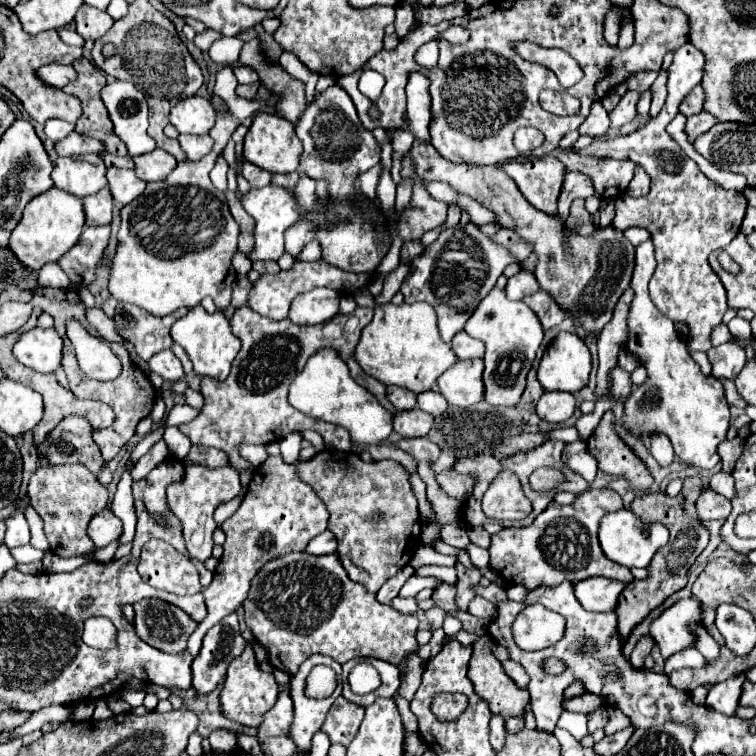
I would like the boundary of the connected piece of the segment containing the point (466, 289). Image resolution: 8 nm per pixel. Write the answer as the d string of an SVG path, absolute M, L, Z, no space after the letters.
M474 222L464 226L454 226L444 230L436 242L424 248L410 264L410 274L402 284L404 302L426 302L438 314L438 328L444 342L450 342L456 332L460 332L484 300L484 296L494 288L498 276L508 264L520 264L502 244L492 242Z

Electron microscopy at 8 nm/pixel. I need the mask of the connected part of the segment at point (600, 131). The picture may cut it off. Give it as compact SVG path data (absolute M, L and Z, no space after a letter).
M596 102L592 106L592 112L588 116L588 120L584 120L584 124L578 128L580 134L588 134L588 136L604 136L608 132L608 112L602 108L600 102Z

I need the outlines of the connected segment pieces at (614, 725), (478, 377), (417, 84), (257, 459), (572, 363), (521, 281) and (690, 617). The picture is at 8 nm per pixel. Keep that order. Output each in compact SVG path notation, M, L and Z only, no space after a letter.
M612 706L612 708L610 708L610 720L608 720L606 728L604 728L606 734L614 734L614 732L626 728L626 726L630 726L630 720L624 716L624 712L622 712L620 708Z
M480 358L458 360L438 378L438 390L444 394L448 404L468 408L484 398L482 386L484 364Z
M414 72L406 86L408 94L408 118L410 118L410 134L426 144L430 144L430 96L428 96L428 78L424 74Z
M244 444L240 452L242 452L242 456L244 456L246 460L250 460L254 466L260 466L260 464L268 458L268 452L266 452L264 446L248 446L248 444Z
M560 332L544 352L538 368L538 382L544 390L578 392L588 384L590 350L572 332Z
M520 270L516 276L508 278L508 284L506 284L506 296L510 300L522 300L524 296L530 296L538 290L540 290L540 286L538 286L536 276L526 270Z
M696 598L678 600L650 624L650 636L660 648L664 660L696 646L692 626L702 626L702 604Z

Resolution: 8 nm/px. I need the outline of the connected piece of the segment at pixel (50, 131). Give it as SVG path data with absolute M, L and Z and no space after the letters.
M52 118L52 120L48 120L48 124L44 124L44 132L46 132L46 136L50 138L50 140L62 140L64 136L68 136L70 132L74 130L74 126L72 124L68 124L66 120L58 120L58 118Z

